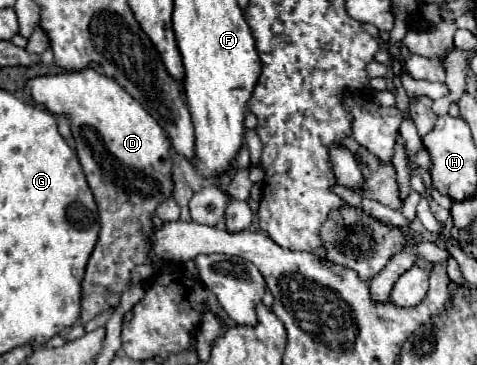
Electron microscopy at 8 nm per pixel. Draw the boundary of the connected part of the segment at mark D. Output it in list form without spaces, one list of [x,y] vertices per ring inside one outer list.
[[[87,67],[87,69],[83,69],[83,71],[75,71],[75,73],[59,73],[59,75],[35,77],[35,79],[31,79],[31,81],[27,81],[27,85],[29,85],[29,89],[31,89],[33,99],[35,99],[37,103],[45,105],[51,113],[55,113],[55,115],[69,113],[69,115],[71,115],[71,133],[73,133],[73,137],[75,137],[75,141],[77,141],[75,149],[77,149],[79,161],[81,161],[81,165],[83,165],[87,183],[89,183],[89,187],[91,187],[91,191],[93,191],[95,201],[97,201],[97,207],[99,207],[101,231],[99,231],[97,245],[95,245],[95,249],[93,249],[93,253],[91,253],[91,257],[89,257],[89,263],[87,263],[87,269],[85,269],[85,277],[83,277],[83,283],[81,283],[81,321],[87,323],[87,321],[91,321],[93,317],[101,315],[103,311],[117,307],[117,305],[119,305],[119,299],[121,299],[121,293],[129,287],[129,283],[131,283],[131,279],[133,279],[133,269],[135,269],[137,265],[143,265],[143,263],[149,261],[149,253],[151,253],[151,243],[149,243],[149,239],[153,237],[153,221],[151,221],[151,219],[153,219],[153,215],[155,215],[155,209],[157,209],[163,201],[167,201],[167,199],[171,197],[171,193],[173,193],[173,179],[171,179],[173,157],[171,157],[171,151],[169,151],[169,149],[171,149],[171,141],[169,141],[169,135],[165,133],[165,129],[141,107],[139,101],[135,101],[115,79],[101,75],[101,73],[97,73],[95,69],[91,69],[91,67]]]

